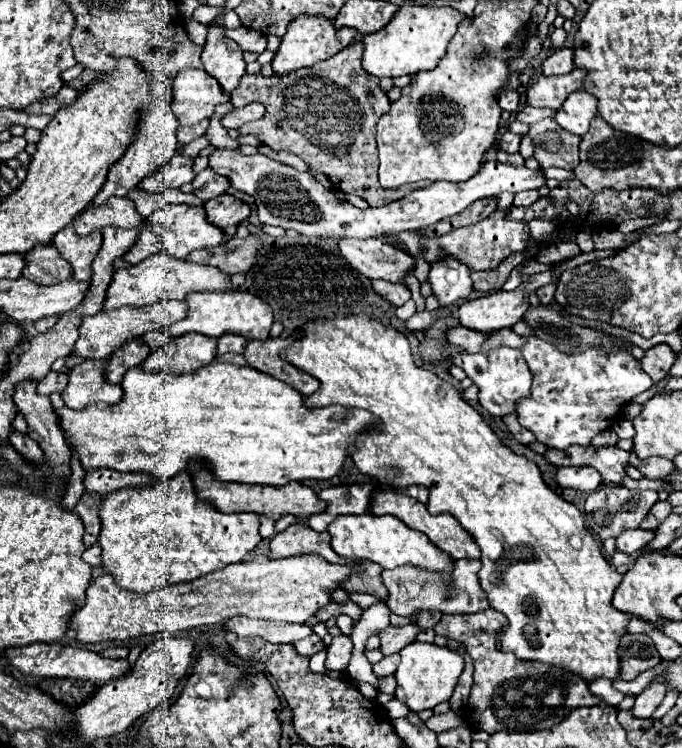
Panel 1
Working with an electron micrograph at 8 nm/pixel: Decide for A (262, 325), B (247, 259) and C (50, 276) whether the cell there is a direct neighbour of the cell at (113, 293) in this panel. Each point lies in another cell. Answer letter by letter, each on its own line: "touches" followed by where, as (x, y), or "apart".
A: touches (207, 291)
B: touches (209, 265)
C: apart

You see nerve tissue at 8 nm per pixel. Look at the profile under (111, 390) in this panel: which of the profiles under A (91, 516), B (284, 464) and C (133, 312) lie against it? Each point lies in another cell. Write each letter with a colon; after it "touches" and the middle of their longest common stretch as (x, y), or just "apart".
A: apart
B: touches (99, 402)
C: touches (96, 359)

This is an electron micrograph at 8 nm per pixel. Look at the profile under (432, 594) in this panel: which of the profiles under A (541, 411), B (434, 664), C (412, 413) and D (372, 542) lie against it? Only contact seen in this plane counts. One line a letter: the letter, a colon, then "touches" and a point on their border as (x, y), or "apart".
A: apart
B: apart
C: touches (477, 576)
D: touches (423, 569)

